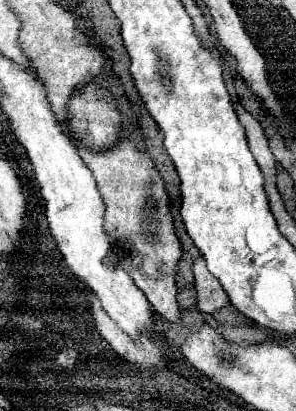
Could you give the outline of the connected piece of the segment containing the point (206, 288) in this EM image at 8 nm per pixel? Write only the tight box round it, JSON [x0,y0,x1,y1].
[193,256,229,314]

